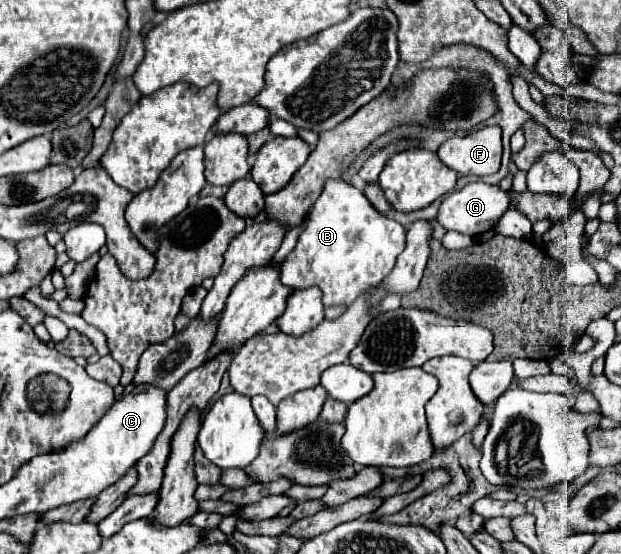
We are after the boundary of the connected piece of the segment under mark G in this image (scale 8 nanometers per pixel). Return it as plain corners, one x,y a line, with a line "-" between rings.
477,181
477,183
465,185
459,191
445,195
435,221
443,225
445,231
457,231
457,233
475,237
475,235
483,235
485,231
491,231
507,209
509,209
509,193
501,191
497,185
487,185

